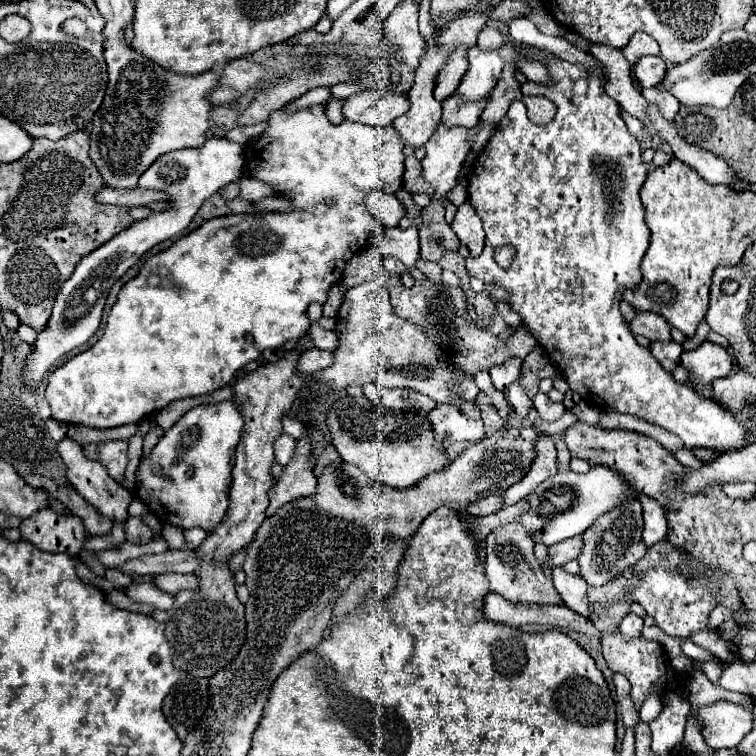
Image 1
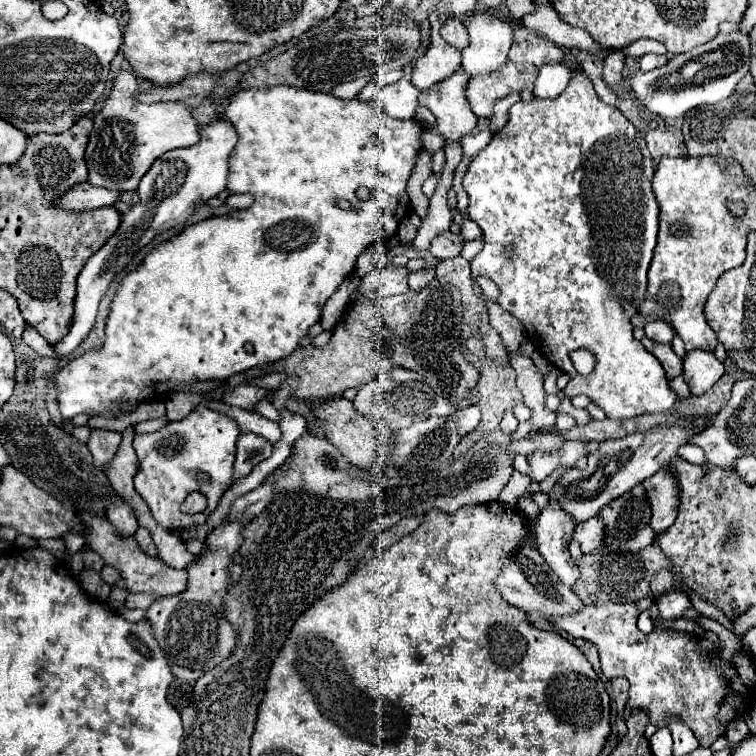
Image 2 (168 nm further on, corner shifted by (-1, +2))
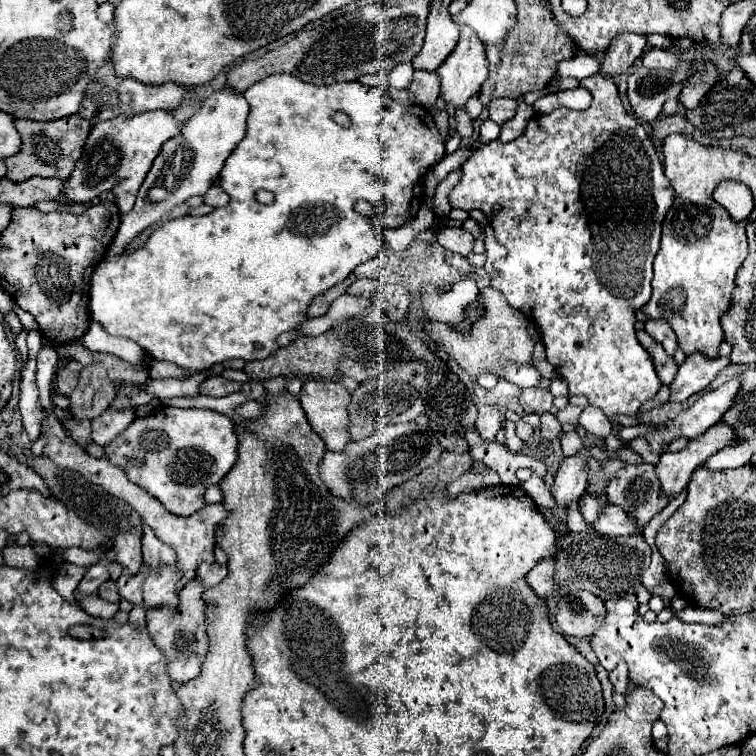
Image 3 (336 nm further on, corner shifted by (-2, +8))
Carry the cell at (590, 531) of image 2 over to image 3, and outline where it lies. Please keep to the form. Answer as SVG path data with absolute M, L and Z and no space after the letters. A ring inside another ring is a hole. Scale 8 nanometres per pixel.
M606 504L600 510L600 518L592 524L592 528L602 536L626 536L626 534L638 534L634 524L630 524L626 512L616 508L614 504Z

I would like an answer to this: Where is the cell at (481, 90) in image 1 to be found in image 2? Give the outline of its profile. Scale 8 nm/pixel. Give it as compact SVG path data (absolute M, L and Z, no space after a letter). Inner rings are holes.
M477 8L473 10L473 14L465 14L461 22L469 34L469 46L463 50L463 68L467 70L467 74L473 78L477 74L491 74L499 70L505 64L513 42L513 26L507 22L507 18L497 16L487 8Z

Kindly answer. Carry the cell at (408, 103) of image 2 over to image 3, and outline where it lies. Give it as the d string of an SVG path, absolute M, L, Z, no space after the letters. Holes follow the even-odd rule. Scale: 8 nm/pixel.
M414 72L414 80L408 86L416 104L432 108L438 98L438 76L434 72Z

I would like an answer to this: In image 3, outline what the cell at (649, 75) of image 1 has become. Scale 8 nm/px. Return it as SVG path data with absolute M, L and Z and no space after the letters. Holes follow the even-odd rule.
M648 50L644 54L644 64L648 68L674 68L674 64L678 64L678 58L676 56L668 56L668 52L662 52L662 50Z

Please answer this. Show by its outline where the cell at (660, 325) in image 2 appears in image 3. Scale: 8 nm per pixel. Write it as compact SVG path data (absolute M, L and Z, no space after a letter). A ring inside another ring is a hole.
M646 320L646 332L656 342L660 342L666 348L666 352L670 352L670 356L674 354L674 350L676 350L676 334L670 328L670 324L666 324L666 320Z

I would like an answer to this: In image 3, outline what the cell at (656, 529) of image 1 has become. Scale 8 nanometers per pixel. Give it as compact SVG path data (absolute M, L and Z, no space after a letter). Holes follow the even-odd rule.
M714 424L704 436L698 436L698 440L690 440L684 450L676 454L664 452L656 464L656 474L666 498L674 500L688 486L694 468L706 462L718 448L730 444L730 440L734 440L730 428L726 428L726 424Z

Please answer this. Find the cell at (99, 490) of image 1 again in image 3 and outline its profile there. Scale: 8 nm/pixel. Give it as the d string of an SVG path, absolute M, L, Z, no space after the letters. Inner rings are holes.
M128 530L128 532L114 536L112 548L108 550L108 558L122 564L128 572L138 572L142 564L140 534L136 534L136 530Z

